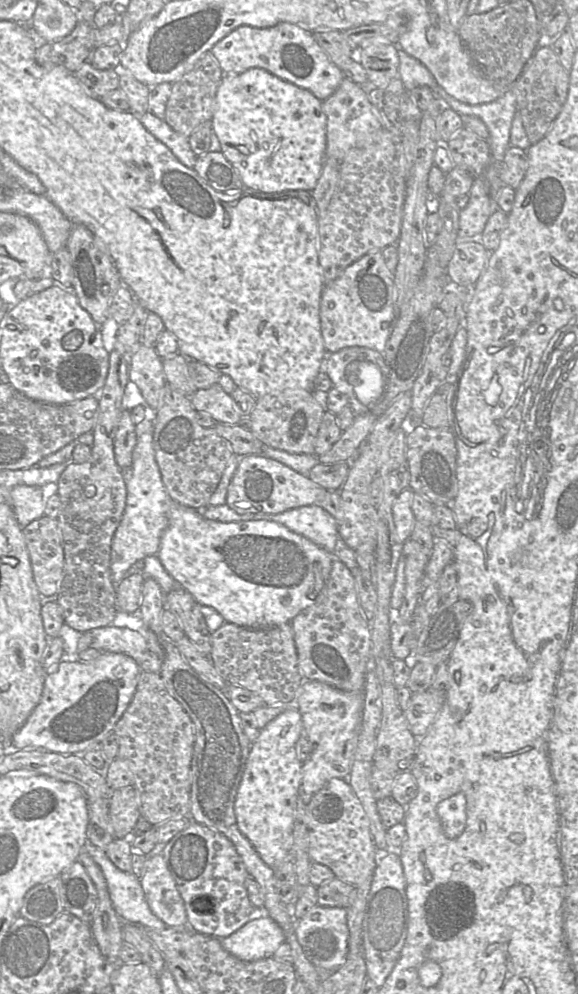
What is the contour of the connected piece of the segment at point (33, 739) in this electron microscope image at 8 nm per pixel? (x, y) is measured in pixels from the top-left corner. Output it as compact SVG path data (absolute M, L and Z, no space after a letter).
M102 652L97 659L89 662L60 661L46 675L40 701L23 726L13 735L12 747L14 749L43 748L61 754L82 755L94 745L102 744L104 739L113 732L116 723L129 706L140 673L138 663L132 657L122 653Z

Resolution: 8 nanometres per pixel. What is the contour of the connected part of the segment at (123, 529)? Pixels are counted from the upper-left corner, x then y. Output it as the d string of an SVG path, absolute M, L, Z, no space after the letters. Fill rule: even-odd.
M147 431L137 437L132 453L132 465L124 472L127 490L126 505L112 539L110 557L111 579L115 591L133 564L147 556L157 555L161 537L169 525L169 510L173 502L162 482L155 460L153 431Z

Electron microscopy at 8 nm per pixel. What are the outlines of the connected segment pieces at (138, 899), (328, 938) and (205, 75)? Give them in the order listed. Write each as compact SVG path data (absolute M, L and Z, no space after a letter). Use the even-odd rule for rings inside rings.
M88 839L84 848L100 867L107 882L111 902L117 915L124 921L135 925L143 925L162 930L167 925L150 909L140 878L131 872L118 869L106 854Z
M317 904L296 921L295 934L306 958L317 969L335 972L345 964L349 945L347 909Z
M210 52L204 53L193 67L172 83L166 104L165 122L176 132L189 137L204 122L212 119L216 93L225 73Z

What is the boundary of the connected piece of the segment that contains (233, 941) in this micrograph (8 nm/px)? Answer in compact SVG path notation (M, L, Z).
M265 915L248 921L235 933L219 940L221 946L236 958L257 961L272 957L285 942L285 934L272 918Z

